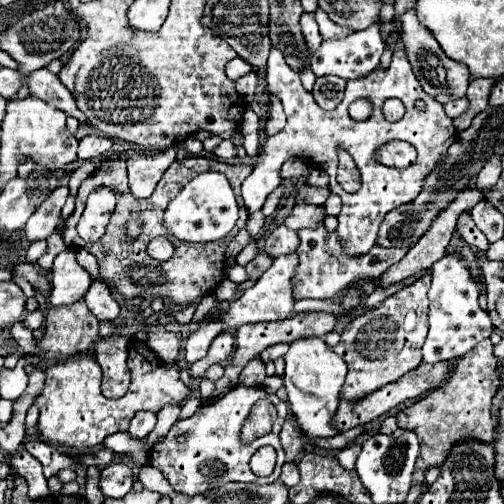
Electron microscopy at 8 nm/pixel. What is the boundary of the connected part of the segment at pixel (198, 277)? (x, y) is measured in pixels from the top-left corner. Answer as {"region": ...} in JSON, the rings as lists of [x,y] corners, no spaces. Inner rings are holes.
{"region":[[[187,157],[183,161],[175,161],[169,165],[169,169],[165,171],[165,175],[161,177],[157,189],[153,191],[151,197],[147,199],[135,199],[128,185],[126,162],[119,159],[117,163],[113,163],[111,167],[101,167],[97,169],[93,175],[89,175],[79,191],[77,191],[77,207],[75,213],[67,219],[65,223],[65,231],[63,231],[63,239],[67,243],[67,247],[85,247],[89,253],[95,255],[97,265],[99,265],[99,277],[117,293],[121,293],[125,299],[133,299],[133,297],[143,297],[143,299],[167,299],[173,305],[195,305],[199,303],[207,293],[211,293],[217,285],[219,279],[225,275],[225,247],[233,241],[233,233],[229,233],[225,239],[212,241],[207,243],[181,243],[177,239],[173,239],[163,227],[161,227],[161,213],[167,207],[169,199],[173,199],[173,195],[189,181],[193,179],[197,173],[201,171],[221,171],[223,175],[227,175],[235,195],[237,195],[237,203],[239,203],[239,223],[235,225],[235,229],[239,231],[245,223],[245,219],[249,217],[249,211],[243,205],[241,199],[241,183],[245,181],[245,177],[251,173],[253,165],[249,163],[239,163],[239,165],[229,165],[229,163],[219,163],[215,159],[209,157]],[[95,187],[109,187],[117,195],[117,207],[110,217],[109,225],[107,225],[105,235],[97,241],[97,243],[85,243],[79,233],[77,233],[77,221],[84,211],[85,204],[89,193]],[[131,217],[137,217],[141,221],[141,233],[137,239],[129,239],[127,237],[127,221],[131,221]],[[155,237],[167,237],[173,247],[175,253],[169,261],[157,261],[153,257],[149,257],[147,253],[147,245],[149,241],[153,241]]]}

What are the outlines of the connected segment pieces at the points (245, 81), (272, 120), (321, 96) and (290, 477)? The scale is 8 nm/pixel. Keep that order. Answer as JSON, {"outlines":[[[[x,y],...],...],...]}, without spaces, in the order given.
{"outlines":[[[[251,71],[251,73],[247,73],[245,77],[237,79],[237,91],[241,91],[241,95],[245,97],[245,101],[247,101],[247,103],[253,99],[253,95],[255,95],[255,91],[257,91],[259,81],[261,81],[261,75],[259,75],[259,73],[255,73],[255,71]]],[[[271,97],[271,103],[269,103],[269,119],[267,119],[267,125],[265,125],[265,133],[267,135],[275,135],[283,127],[285,127],[285,113],[283,113],[281,101],[277,97]]],[[[325,75],[325,77],[317,77],[311,93],[319,103],[319,107],[323,107],[325,111],[331,111],[341,103],[343,89],[345,89],[345,79],[337,75]]],[[[285,463],[279,479],[281,479],[287,487],[297,485],[297,483],[299,483],[299,469],[297,469],[297,465],[295,465],[295,463]]]]}

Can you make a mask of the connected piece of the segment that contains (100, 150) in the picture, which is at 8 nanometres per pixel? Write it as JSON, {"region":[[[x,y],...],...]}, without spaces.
{"region":[[[87,135],[79,141],[79,159],[95,159],[95,157],[103,157],[113,145],[113,139],[103,137],[103,135]]]}

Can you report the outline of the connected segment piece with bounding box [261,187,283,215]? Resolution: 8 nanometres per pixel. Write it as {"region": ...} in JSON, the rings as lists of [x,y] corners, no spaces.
{"region":[[[277,187],[269,197],[267,197],[267,201],[265,201],[265,205],[263,205],[263,213],[265,215],[271,215],[275,209],[277,209],[277,205],[279,205],[279,201],[281,201],[281,197],[283,197],[283,187]]]}

